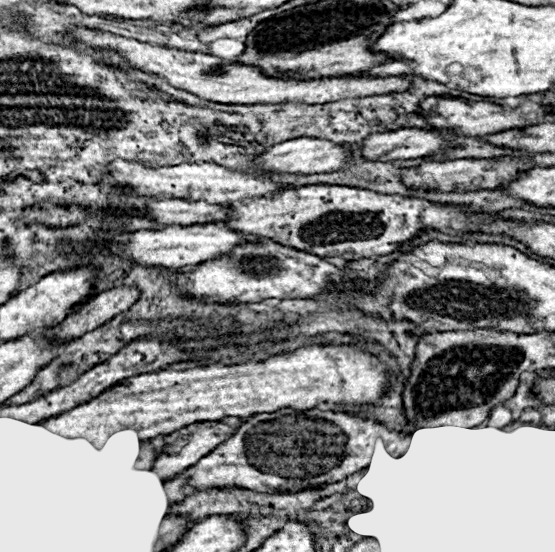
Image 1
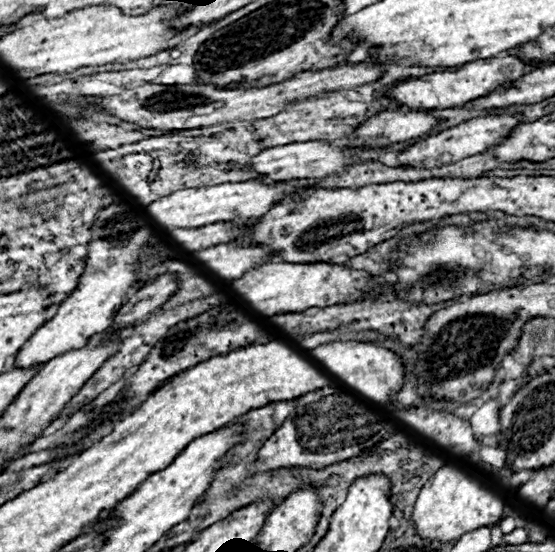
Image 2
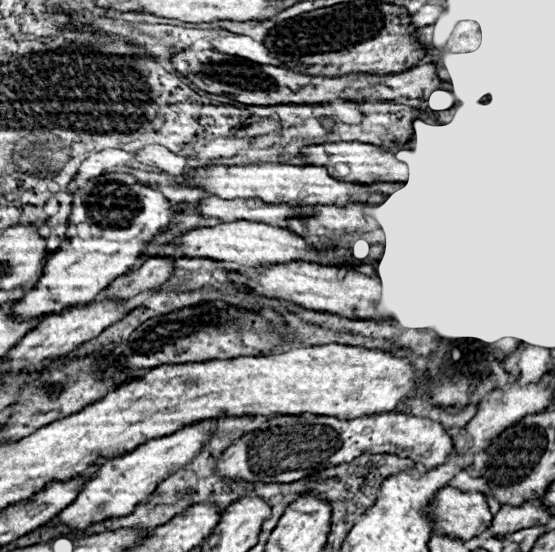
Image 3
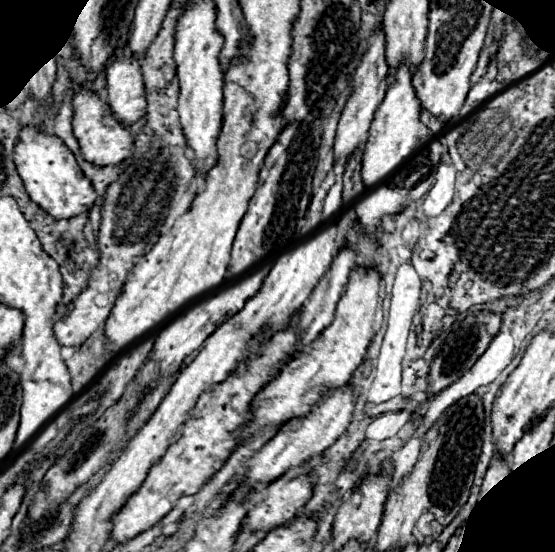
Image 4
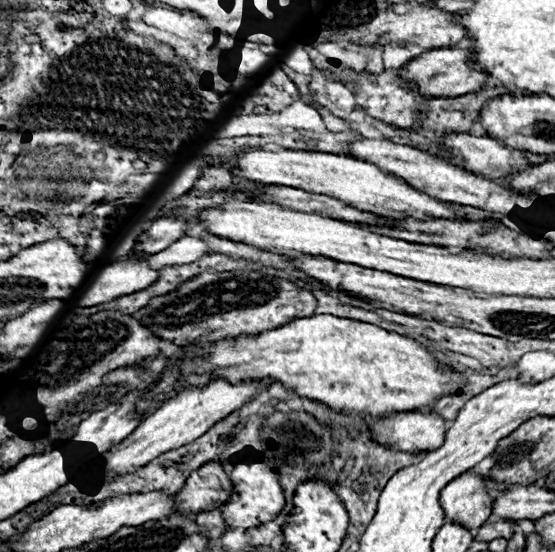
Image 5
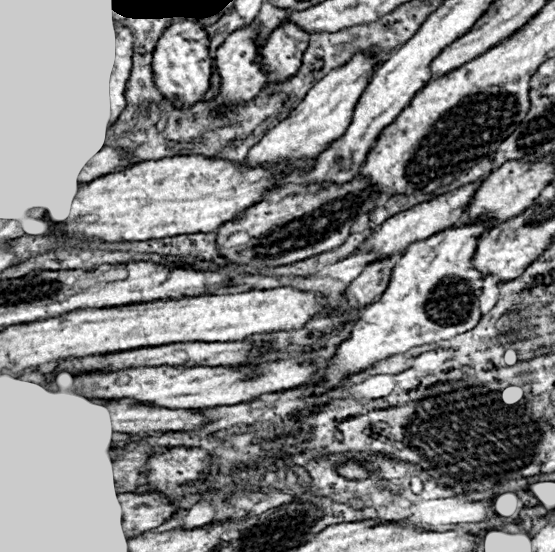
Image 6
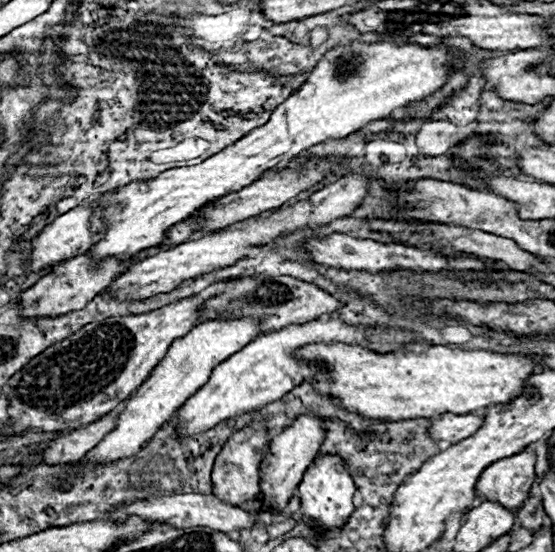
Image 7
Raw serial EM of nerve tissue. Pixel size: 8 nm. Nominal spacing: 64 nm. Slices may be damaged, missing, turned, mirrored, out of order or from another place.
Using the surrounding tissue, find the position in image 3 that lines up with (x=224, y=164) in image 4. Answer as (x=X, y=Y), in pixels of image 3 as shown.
(x=217, y=399)

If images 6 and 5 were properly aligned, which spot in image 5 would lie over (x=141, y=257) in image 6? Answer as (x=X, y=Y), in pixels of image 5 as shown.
(x=400, y=315)

